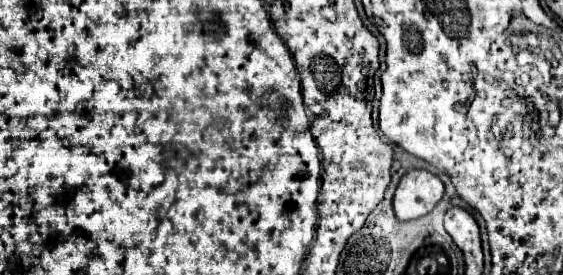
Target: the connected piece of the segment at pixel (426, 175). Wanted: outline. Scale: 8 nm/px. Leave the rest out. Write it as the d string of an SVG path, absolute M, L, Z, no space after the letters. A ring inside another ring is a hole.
M410 170L402 176L394 194L394 214L398 220L416 220L432 212L442 200L444 184L428 170Z

